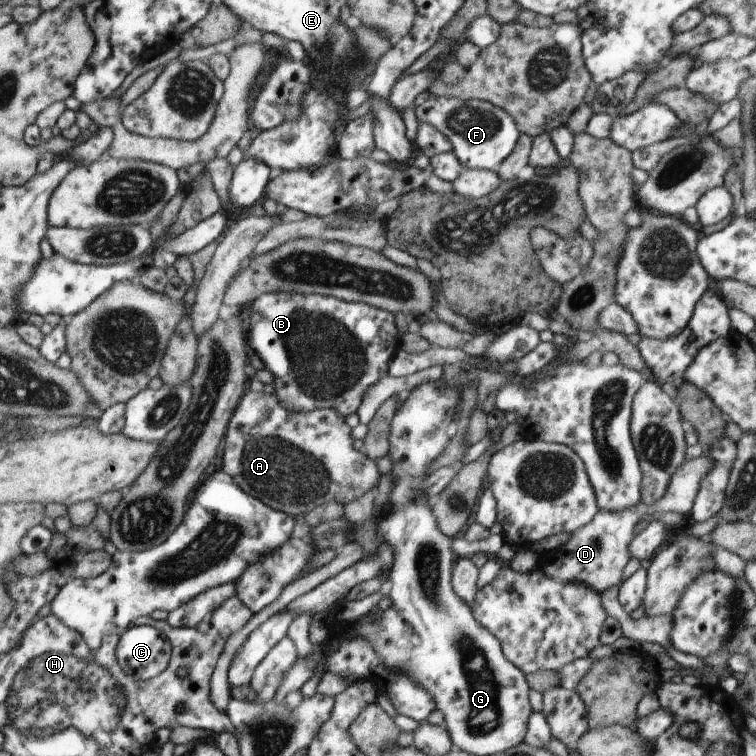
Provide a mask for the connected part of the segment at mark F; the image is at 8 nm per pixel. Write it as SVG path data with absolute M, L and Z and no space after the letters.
M425 91L415 99L413 105L419 122L431 123L450 140L452 152L462 170L483 169L499 173L502 162L514 151L521 134L510 114L487 101L448 99Z

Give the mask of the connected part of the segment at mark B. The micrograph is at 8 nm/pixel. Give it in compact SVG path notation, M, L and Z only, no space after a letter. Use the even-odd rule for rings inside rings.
M271 291L263 293L256 301L252 303L252 320L250 320L250 329L246 331L248 347L262 360L265 369L271 372L275 377L276 398L282 404L282 408L290 412L312 412L318 409L336 410L342 417L346 418L352 413L356 413L362 405L366 392L374 387L380 380L389 376L390 362L394 359L397 351L400 350L400 332L395 324L395 315L386 310L381 310L368 304L357 301L342 301L341 299L318 294L284 293L282 291Z

